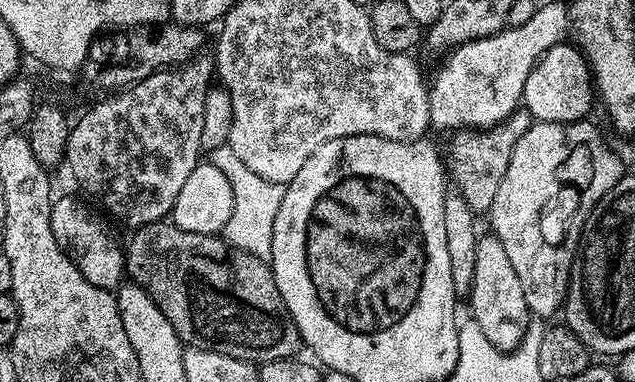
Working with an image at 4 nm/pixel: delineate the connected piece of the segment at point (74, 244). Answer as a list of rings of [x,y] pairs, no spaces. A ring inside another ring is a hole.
[[[57,196],[52,202],[52,230],[58,247],[67,253],[68,258],[80,269],[81,275],[94,287],[109,291],[120,288],[126,277],[126,253],[116,242],[112,229],[91,209],[87,200],[79,201],[76,197]]]

